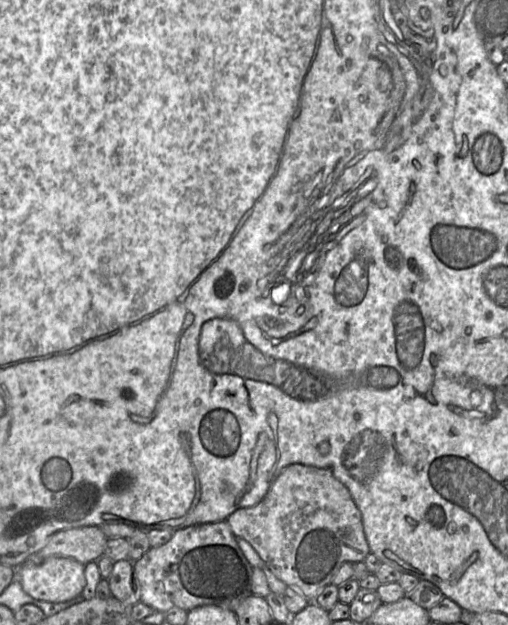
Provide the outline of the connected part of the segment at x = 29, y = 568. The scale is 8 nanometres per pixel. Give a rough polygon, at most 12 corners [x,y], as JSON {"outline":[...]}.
{"outline":[[32,557],[17,568],[31,597],[60,603],[82,595],[85,565]]}

